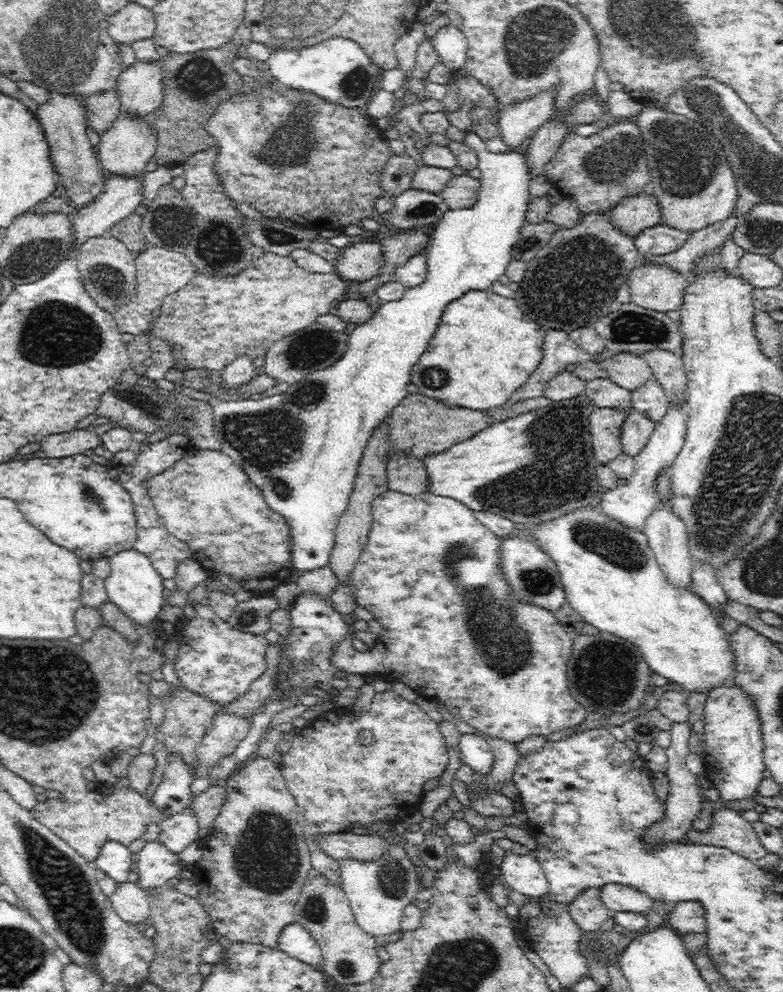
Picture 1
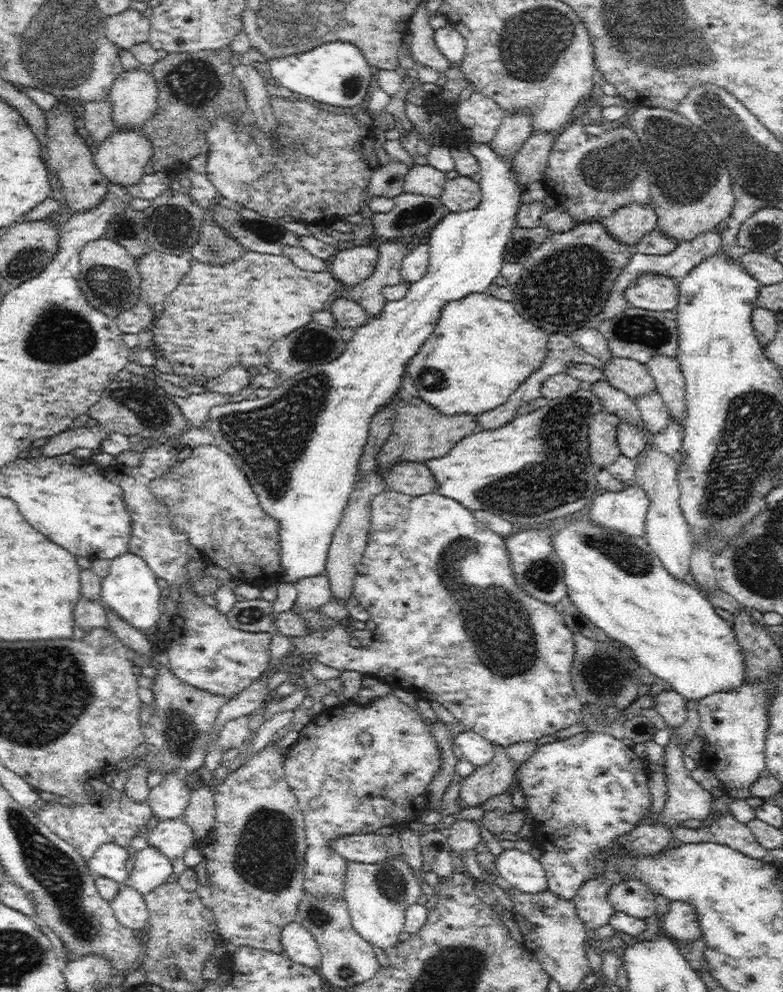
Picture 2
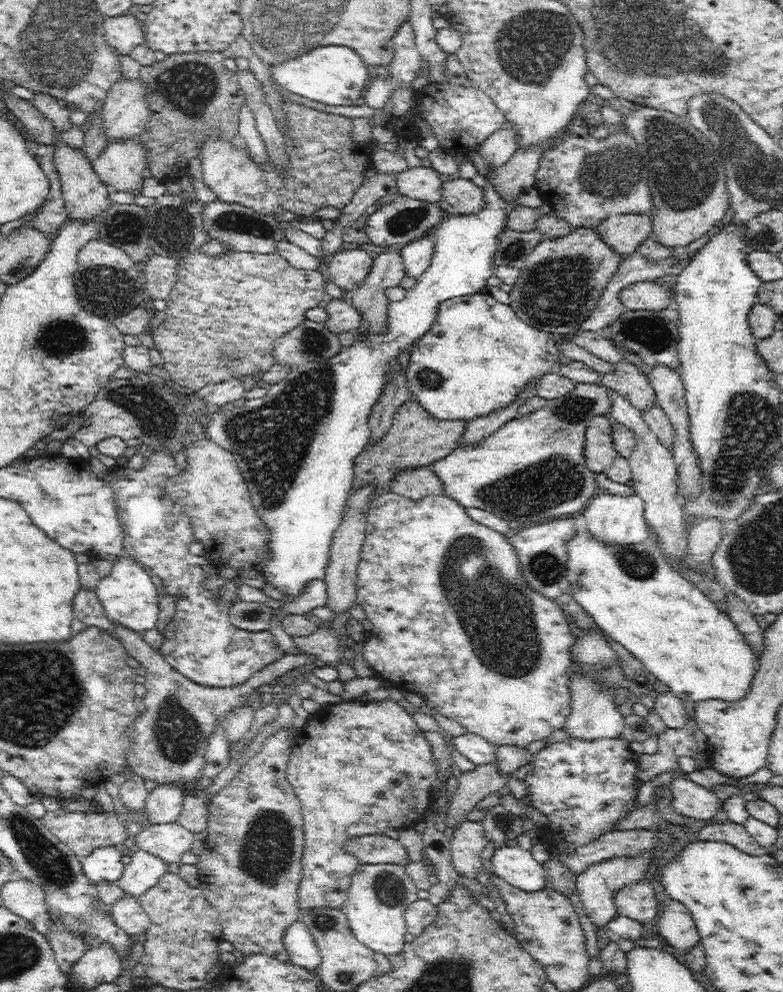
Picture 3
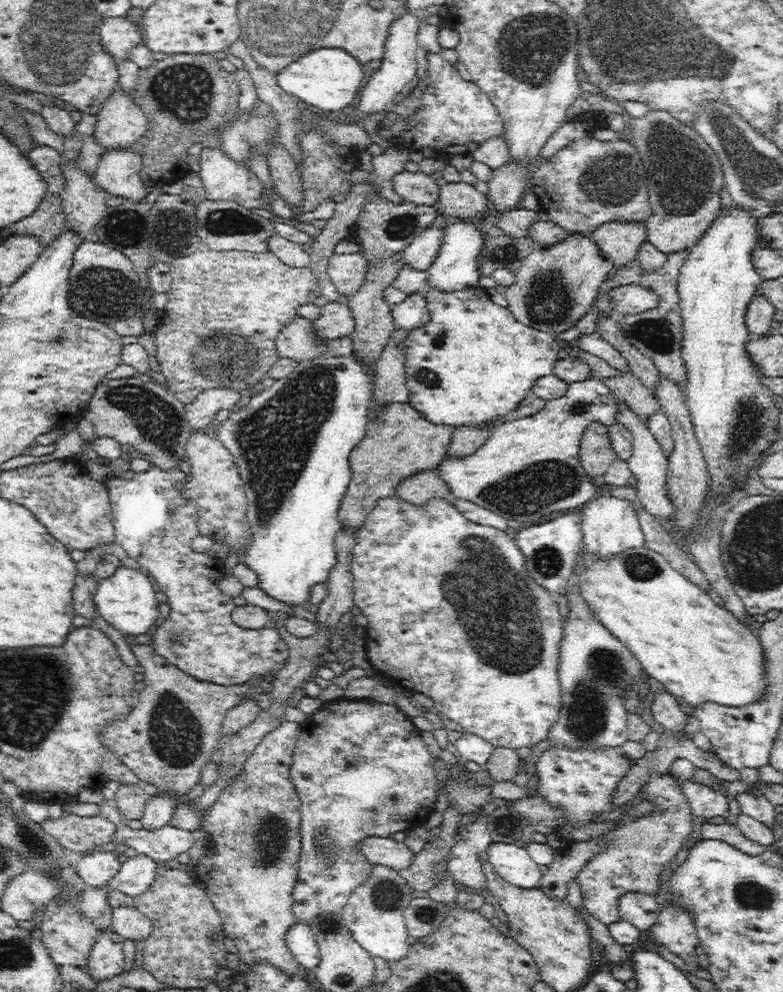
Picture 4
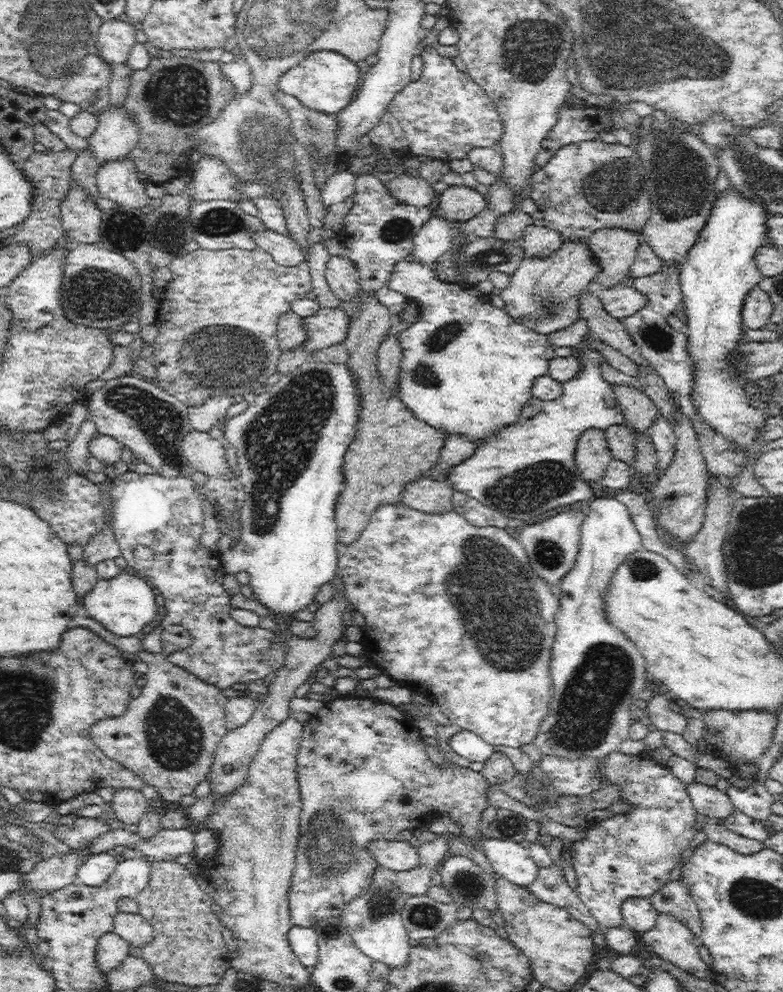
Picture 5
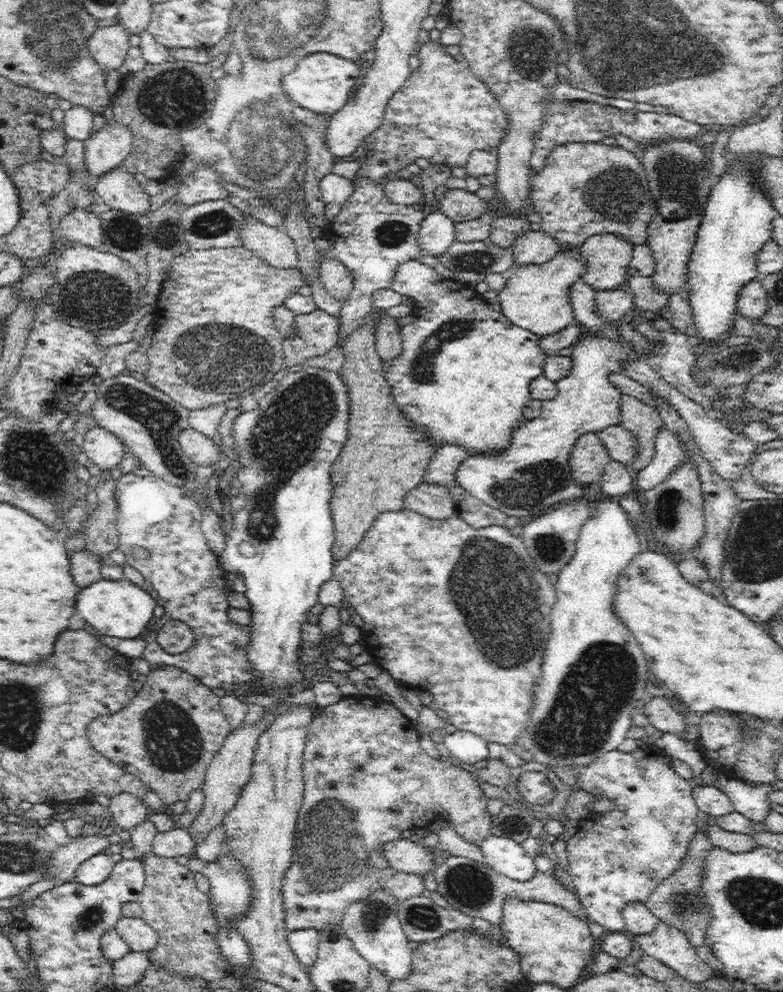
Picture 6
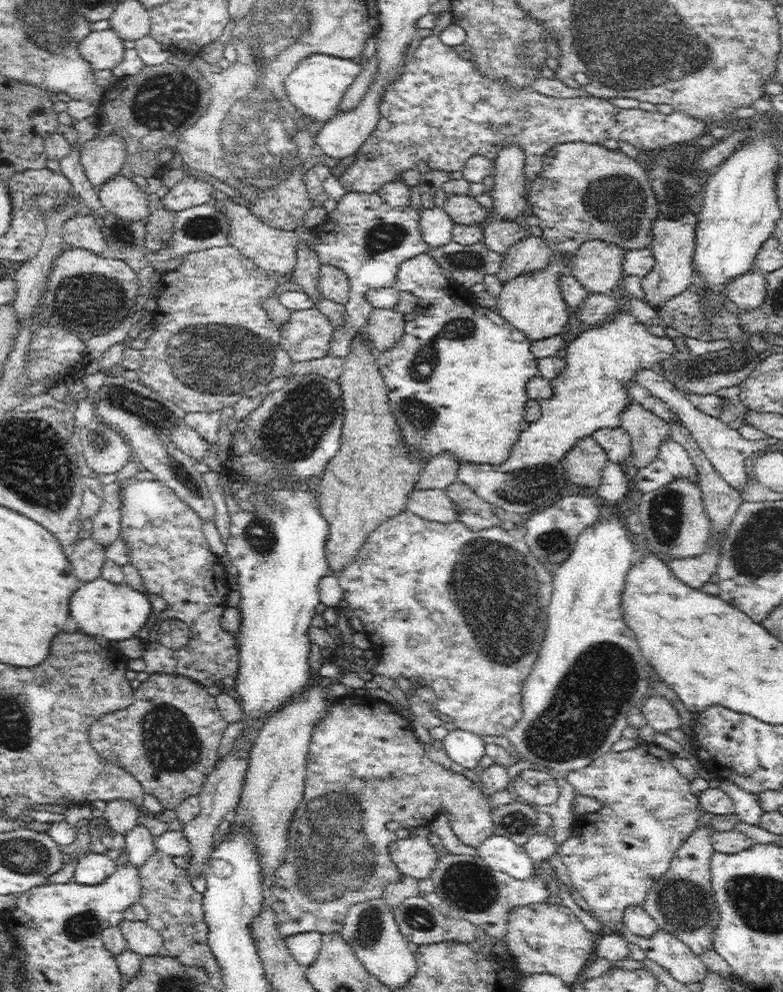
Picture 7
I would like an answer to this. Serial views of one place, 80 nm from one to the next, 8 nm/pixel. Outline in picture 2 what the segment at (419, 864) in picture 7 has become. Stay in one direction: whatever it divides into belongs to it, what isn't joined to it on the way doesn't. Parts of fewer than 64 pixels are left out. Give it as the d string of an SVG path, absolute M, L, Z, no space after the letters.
M374 832L341 836L331 847L348 861L366 864L376 864L402 852L398 833L382 835Z

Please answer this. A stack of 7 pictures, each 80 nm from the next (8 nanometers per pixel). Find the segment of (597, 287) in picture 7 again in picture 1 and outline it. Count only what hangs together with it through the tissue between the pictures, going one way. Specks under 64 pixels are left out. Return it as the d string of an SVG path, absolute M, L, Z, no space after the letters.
M649 190L639 195L625 196L609 212L610 221L630 237L661 222L662 211L656 196Z

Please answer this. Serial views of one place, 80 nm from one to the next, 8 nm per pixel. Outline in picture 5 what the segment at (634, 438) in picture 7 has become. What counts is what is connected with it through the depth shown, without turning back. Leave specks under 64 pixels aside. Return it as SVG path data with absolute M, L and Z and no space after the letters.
M613 384L614 398L620 405L624 422L635 431L648 432L654 424L656 417L660 415L659 408L654 401L636 387L630 385Z

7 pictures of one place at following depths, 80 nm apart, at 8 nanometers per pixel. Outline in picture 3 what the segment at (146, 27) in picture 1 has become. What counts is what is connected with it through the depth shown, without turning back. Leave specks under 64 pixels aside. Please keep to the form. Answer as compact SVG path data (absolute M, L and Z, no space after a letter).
M134 14L106 17L103 32L110 47L117 53L129 55L140 44L145 43L144 22L136 20Z

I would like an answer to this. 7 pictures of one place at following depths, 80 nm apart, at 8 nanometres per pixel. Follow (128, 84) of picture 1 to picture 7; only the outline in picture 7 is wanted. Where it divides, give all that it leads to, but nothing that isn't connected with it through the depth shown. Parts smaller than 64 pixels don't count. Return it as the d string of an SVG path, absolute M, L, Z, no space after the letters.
M113 132L102 138L88 140L80 150L80 164L96 190L121 172L125 160L126 143Z

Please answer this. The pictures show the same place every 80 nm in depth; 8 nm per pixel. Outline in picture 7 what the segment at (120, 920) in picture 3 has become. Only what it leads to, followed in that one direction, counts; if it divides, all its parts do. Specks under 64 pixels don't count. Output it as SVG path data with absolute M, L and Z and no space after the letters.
M126 921L120 924L127 949L137 952L143 957L156 957L164 950L163 937L160 932L151 928L146 921Z

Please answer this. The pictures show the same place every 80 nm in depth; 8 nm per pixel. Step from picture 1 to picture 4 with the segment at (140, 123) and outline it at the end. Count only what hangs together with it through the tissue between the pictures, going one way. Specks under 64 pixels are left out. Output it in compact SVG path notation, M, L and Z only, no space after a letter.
M132 147L106 151L96 165L93 181L106 194L117 194L130 202L140 203L148 193L142 181L142 157Z

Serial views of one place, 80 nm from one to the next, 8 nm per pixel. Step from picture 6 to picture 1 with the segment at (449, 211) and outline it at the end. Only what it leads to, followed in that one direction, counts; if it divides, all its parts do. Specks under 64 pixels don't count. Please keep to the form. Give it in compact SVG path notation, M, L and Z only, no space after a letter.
M456 175L446 183L440 196L452 210L470 208L477 201L479 188L479 179L469 175Z

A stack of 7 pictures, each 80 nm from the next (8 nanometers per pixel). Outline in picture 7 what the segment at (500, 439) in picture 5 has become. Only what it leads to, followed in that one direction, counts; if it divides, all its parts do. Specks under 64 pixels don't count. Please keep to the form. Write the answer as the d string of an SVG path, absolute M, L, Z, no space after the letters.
M623 307L612 320L596 324L579 334L574 340L566 344L566 368L562 374L550 380L553 394L550 398L539 401L541 416L538 420L524 424L518 440L510 452L506 462L502 465L494 464L461 464L457 478L474 490L478 497L490 504L496 504L504 511L518 514L535 514L543 512L550 506L560 492L569 484L565 469L560 462L567 456L574 445L585 436L590 436L601 428L618 428L621 426L621 414L626 405L632 401L627 393L625 384L635 381L638 369L656 369L661 360L673 357L677 351L672 338L652 335L647 326L639 322L630 311Z

